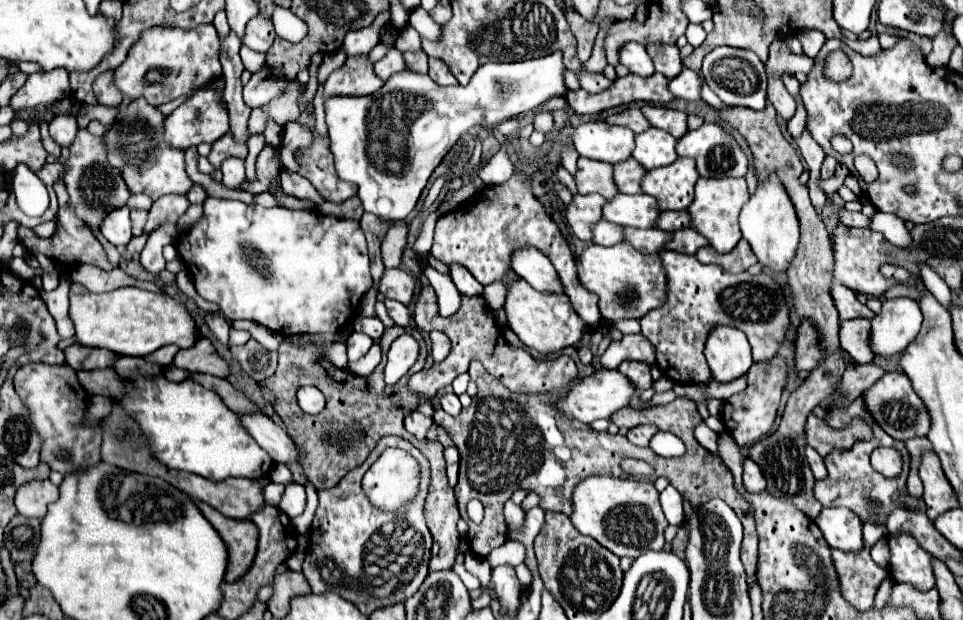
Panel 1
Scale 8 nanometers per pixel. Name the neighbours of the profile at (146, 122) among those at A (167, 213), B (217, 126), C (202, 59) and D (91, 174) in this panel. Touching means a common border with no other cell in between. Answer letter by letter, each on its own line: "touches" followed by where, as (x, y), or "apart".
A: touches (170, 193)
B: touches (166, 140)
C: touches (145, 100)
D: touches (114, 166)

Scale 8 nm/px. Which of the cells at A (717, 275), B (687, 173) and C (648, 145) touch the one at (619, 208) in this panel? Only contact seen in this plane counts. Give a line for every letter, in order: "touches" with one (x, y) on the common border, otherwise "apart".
A: apart
B: touches (654, 197)
C: apart

